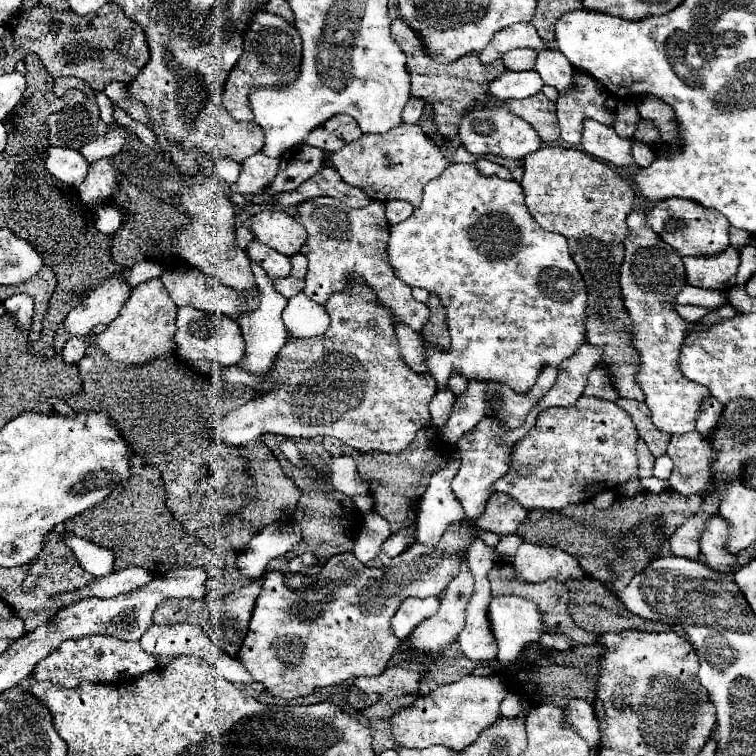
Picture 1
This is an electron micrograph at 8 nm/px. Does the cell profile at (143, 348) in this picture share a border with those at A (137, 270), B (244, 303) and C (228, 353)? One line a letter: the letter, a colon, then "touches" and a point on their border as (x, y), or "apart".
A: touches (146, 280)
B: touches (168, 293)
C: touches (175, 332)

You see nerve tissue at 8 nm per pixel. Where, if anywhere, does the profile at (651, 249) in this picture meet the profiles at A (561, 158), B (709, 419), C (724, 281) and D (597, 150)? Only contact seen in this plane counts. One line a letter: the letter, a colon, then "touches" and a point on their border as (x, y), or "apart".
A: touches (625, 308)
B: touches (700, 409)
C: touches (684, 270)
D: apart

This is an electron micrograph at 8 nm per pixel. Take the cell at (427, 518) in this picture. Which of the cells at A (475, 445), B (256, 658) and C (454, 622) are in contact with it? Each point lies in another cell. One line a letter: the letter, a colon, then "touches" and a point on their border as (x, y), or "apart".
A: touches (453, 478)
B: touches (440, 537)
C: apart

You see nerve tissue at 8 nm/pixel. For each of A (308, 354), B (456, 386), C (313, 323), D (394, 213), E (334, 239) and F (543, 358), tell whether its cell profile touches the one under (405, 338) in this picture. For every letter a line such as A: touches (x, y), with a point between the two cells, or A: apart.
A: touches (401, 354)
B: apart
C: apart
D: apart
E: touches (408, 325)
F: touches (426, 357)

